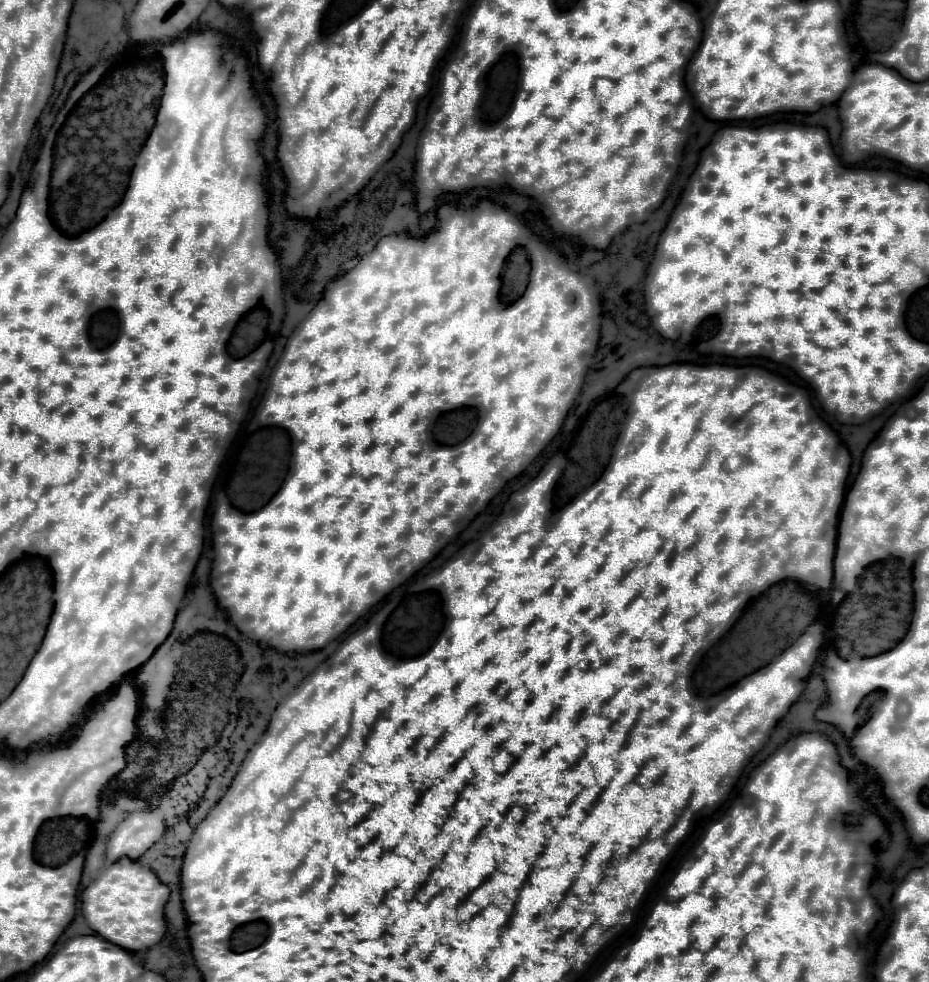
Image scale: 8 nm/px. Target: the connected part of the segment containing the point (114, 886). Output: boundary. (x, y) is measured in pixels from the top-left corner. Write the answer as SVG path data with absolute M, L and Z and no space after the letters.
M123 857L117 863L109 865L103 875L81 893L81 911L85 921L97 935L125 951L137 953L159 943L159 939L163 937L163 907L167 897L169 889L159 883L151 869Z

